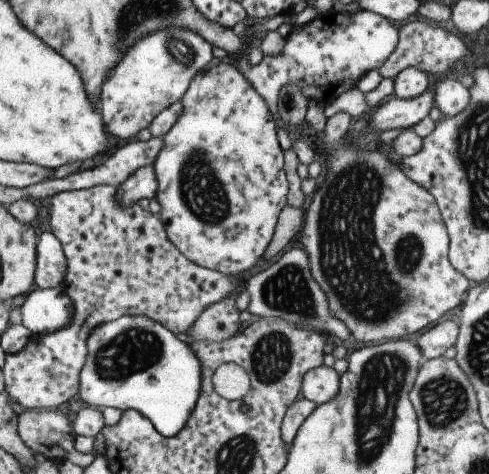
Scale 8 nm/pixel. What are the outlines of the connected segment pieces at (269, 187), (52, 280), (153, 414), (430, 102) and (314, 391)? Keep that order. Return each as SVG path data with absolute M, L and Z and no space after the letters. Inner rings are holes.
M215 60L209 68L202 70L200 74L196 74L192 78L192 82L188 86L188 90L184 92L184 96L182 96L180 102L182 102L182 114L176 118L174 126L164 134L162 150L158 152L158 156L156 156L156 160L152 164L157 182L155 198L161 206L162 222L172 244L190 262L194 262L194 264L209 268L210 270L215 270L216 272L220 272L220 274L226 274L226 276L242 275L242 272L254 268L257 262L262 261L268 244L272 242L280 213L287 205L288 180L286 179L286 173L284 173L284 153L278 141L277 124L272 117L273 114L270 112L268 104L254 90L254 86L250 84L250 80L246 78L239 68L228 64L228 62L221 62L221 60Z
M43 232L36 246L34 282L41 289L53 289L64 285L66 273L67 262L60 241L54 233Z
M120 316L117 320L98 324L86 340L86 362L80 370L78 394L83 402L94 406L133 409L154 425L164 436L176 436L188 422L202 388L202 366L194 350L159 322L147 317Z
M434 83L426 89L426 92L413 99L397 97L379 106L366 126L367 131L381 133L386 130L410 129L428 117L432 107L434 107Z
M316 366L304 374L302 394L317 405L332 400L340 390L341 376L332 367Z

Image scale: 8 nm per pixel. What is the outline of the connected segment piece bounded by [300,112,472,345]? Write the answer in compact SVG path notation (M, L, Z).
M339 112L336 113L334 116L328 118L326 122L326 128L324 128L324 154L326 154L326 162L328 162L328 170L326 170L326 178L324 178L324 182L322 182L322 185L317 187L315 189L316 194L314 194L314 198L312 198L312 203L310 206L308 206L308 212L305 213L305 219L304 219L304 228L302 228L302 236L300 236L300 244L302 244L302 248L306 250L306 256L308 256L308 260L310 260L310 270L312 272L312 276L314 277L314 280L316 280L316 283L318 283L318 286L322 288L324 291L324 294L326 294L326 298L328 298L328 306L330 306L330 310L332 310L332 314L334 316L338 316L340 320L344 324L346 324L348 330L350 331L350 334L354 336L358 342L364 342L366 345L370 345L372 342L382 342L382 340L400 340L400 338L406 338L406 336L412 336L414 332L420 332L422 328L425 326L432 326L432 324L436 324L446 312L450 312L450 310L454 310L454 308L458 308L460 304L462 303L462 300L464 299L464 294L466 294L466 290L468 290L468 286L470 286L472 283L464 276L464 274L460 274L459 270L456 270L455 266L452 266L450 264L450 258L448 258L448 250L450 246L450 237L448 236L448 231L446 230L446 225L444 224L444 221L442 220L442 215L440 214L440 209L438 208L438 205L436 204L436 201L434 200L434 197L428 190L424 190L424 188L420 188L418 184L414 184L411 180L408 180L406 178L406 174L400 170L400 166L397 164L394 164L390 158L388 158L388 154L384 154L384 148L383 152L378 152L378 149L380 147L376 147L373 150L366 150L366 149L360 149L360 147L357 147L353 140L350 140L348 138L348 132L350 132L350 124L352 124L352 117L348 113Z

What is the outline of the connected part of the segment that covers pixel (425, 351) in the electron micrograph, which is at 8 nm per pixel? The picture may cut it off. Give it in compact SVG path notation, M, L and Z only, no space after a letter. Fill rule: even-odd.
M444 320L444 322L440 322L424 332L418 340L416 339L416 344L424 356L424 361L441 357L450 346L455 346L459 330L458 322Z

